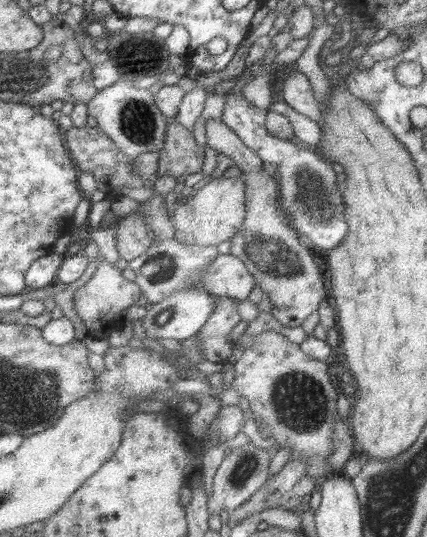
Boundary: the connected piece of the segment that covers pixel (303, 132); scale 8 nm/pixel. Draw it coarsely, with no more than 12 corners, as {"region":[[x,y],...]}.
{"region":[[284,99],[270,111],[291,120],[296,137],[318,148],[321,125],[293,109]]}

